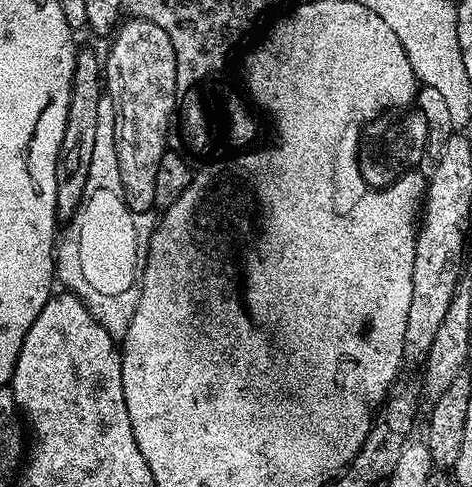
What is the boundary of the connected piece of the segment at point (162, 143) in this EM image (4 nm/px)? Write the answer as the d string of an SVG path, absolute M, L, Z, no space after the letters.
M128 16L123 26L120 24L114 30L115 42L107 53L107 61L101 65L101 81L105 86L106 100L110 101L115 112L115 154L117 155L118 188L121 196L131 208L132 213L142 215L148 208L154 206L153 182L157 176L157 163L163 153L168 152L167 124L171 121L171 112L175 109L175 52L165 31L157 27L148 17Z

